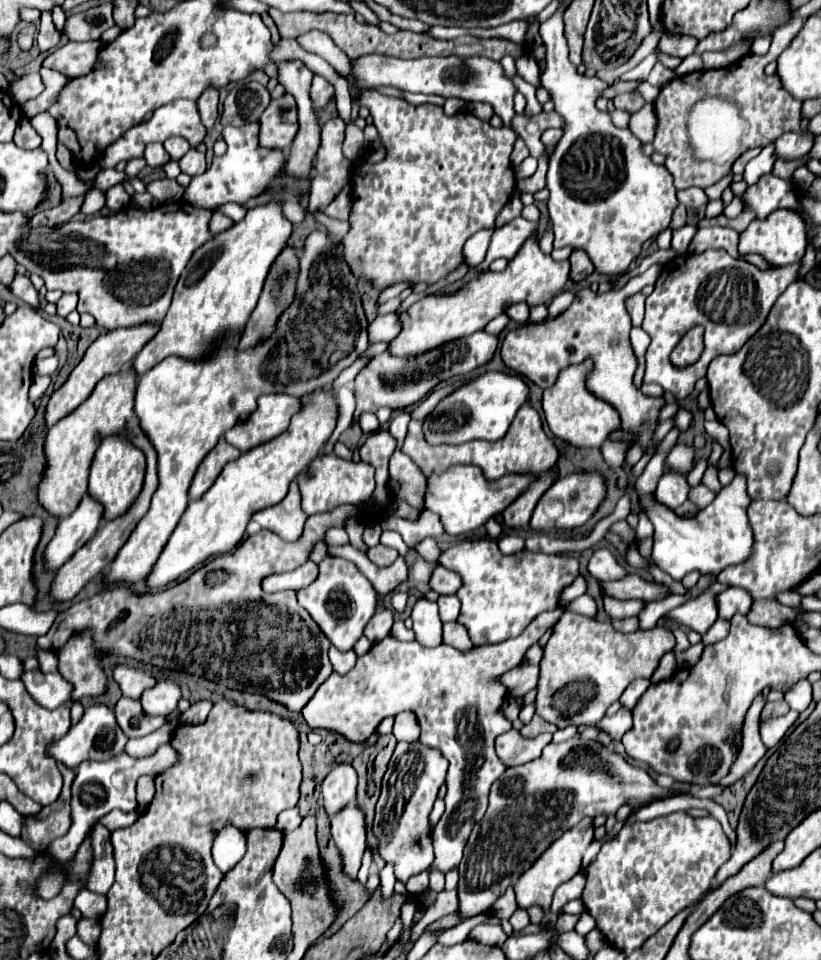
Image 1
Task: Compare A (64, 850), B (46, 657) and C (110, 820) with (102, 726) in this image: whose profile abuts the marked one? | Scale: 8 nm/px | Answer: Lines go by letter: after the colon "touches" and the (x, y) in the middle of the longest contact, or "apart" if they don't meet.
A: touches (98, 760)
B: apart
C: apart

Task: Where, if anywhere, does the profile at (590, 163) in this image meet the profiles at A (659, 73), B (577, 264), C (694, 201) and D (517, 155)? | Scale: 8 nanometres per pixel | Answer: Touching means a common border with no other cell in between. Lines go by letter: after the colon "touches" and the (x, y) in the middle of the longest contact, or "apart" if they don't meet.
A: touches (652, 84)
B: touches (587, 256)
C: touches (676, 197)
D: touches (525, 143)

